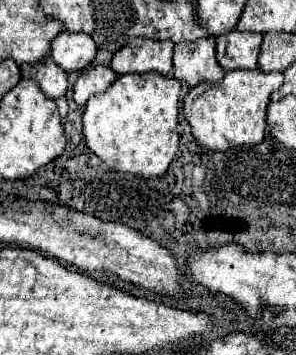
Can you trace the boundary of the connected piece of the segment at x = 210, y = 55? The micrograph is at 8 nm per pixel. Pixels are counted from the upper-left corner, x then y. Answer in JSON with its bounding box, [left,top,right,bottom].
[173,37,225,87]

